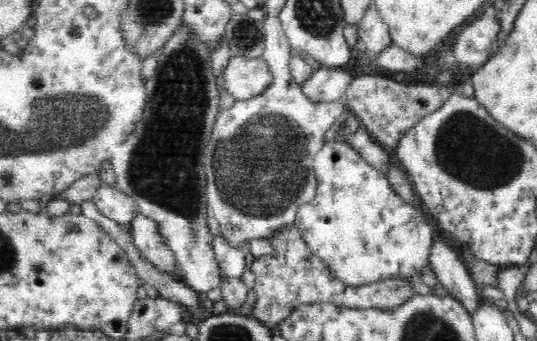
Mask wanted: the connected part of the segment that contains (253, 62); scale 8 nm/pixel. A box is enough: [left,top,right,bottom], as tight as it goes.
[222,55,274,102]

